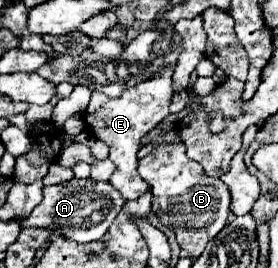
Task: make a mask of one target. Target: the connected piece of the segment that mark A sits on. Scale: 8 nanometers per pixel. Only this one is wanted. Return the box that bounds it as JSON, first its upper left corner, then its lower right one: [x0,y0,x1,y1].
[17,178,125,242]

